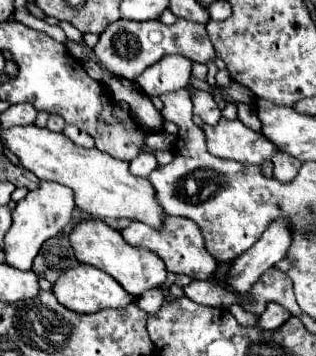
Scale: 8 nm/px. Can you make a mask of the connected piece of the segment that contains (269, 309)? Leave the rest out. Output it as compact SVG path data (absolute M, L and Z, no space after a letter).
M270 302L268 306L266 306L266 310L258 316L258 328L262 328L262 330L276 330L276 328L280 328L282 324L284 324L284 320L288 320L290 318L290 312L288 310L284 310L284 306L280 306L280 304L276 304L276 302Z

